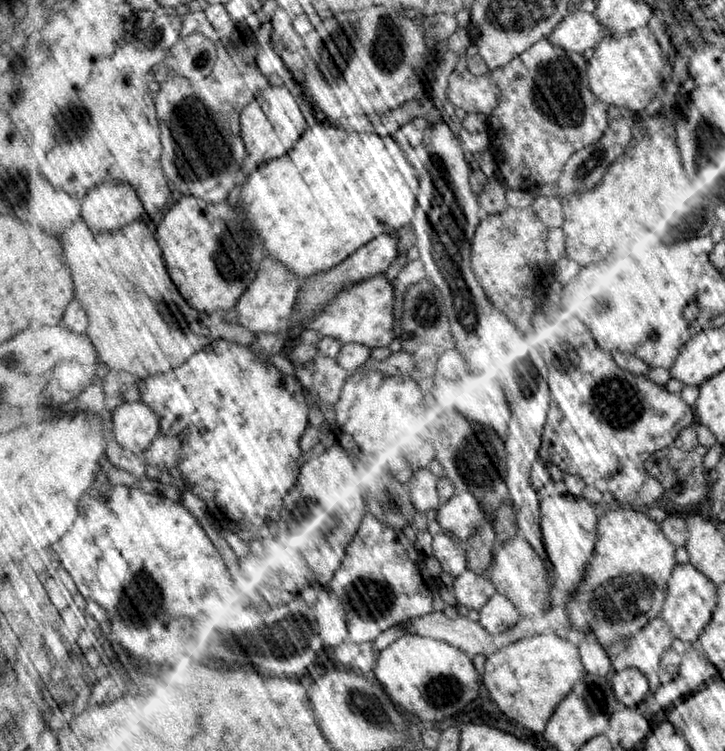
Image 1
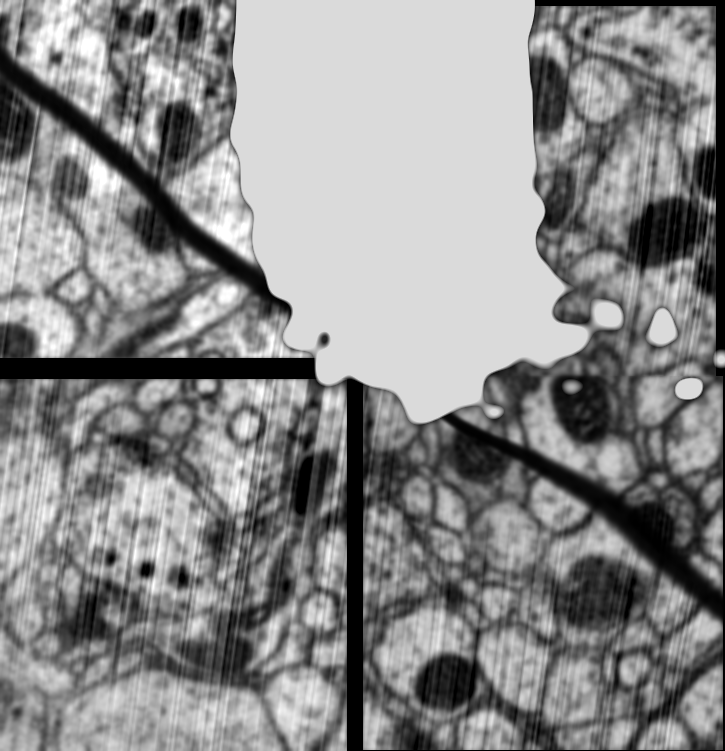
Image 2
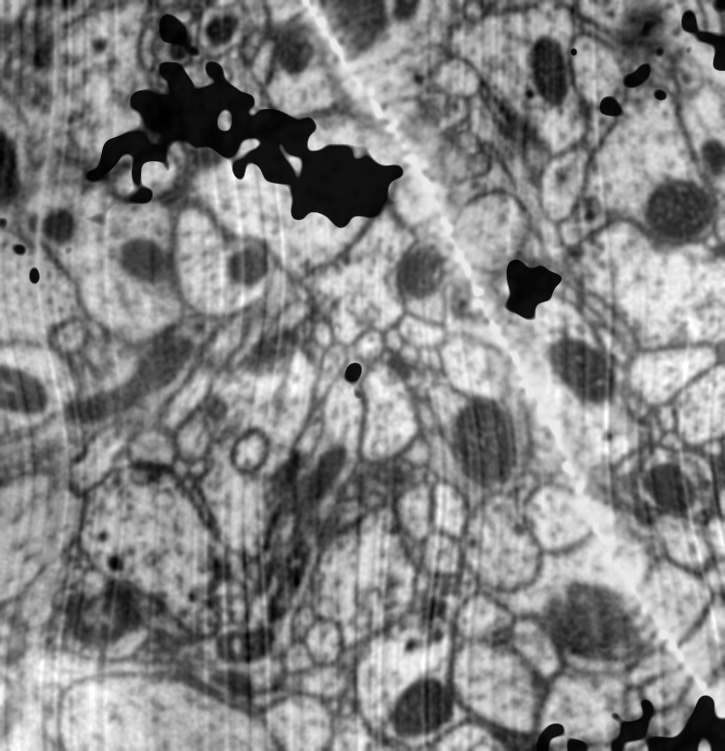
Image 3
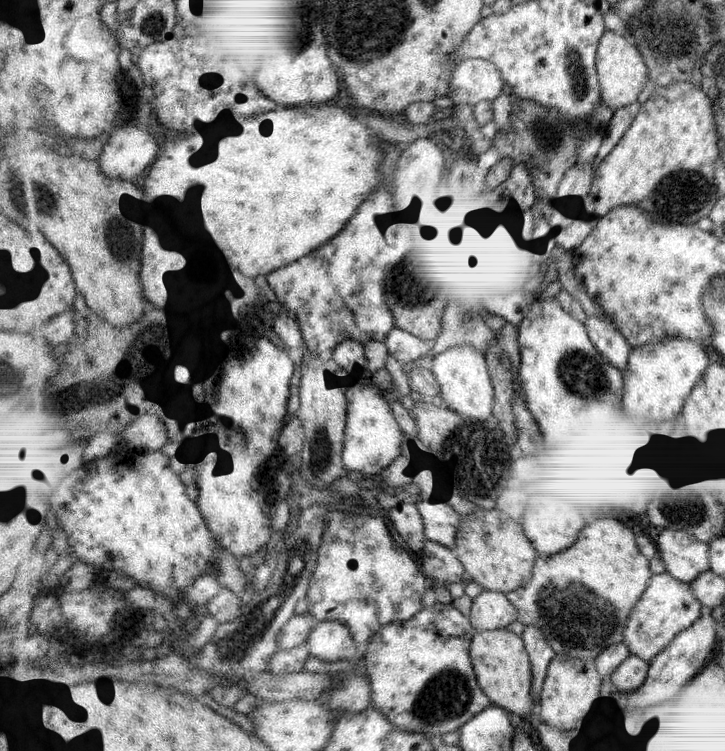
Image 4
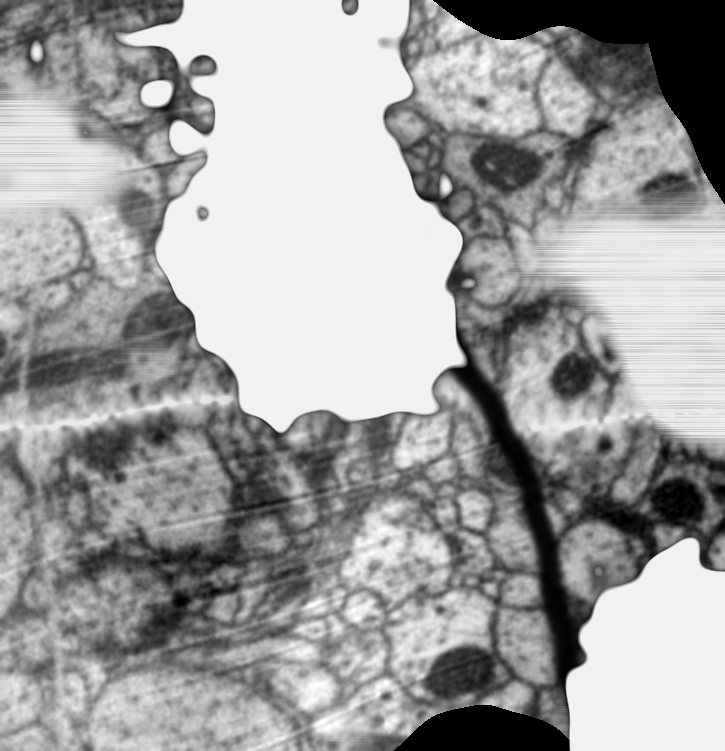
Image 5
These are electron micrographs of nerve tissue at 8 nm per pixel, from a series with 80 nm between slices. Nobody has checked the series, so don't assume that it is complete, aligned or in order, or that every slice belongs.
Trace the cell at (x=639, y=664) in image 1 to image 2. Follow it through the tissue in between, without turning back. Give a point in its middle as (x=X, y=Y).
(x=639, y=636)

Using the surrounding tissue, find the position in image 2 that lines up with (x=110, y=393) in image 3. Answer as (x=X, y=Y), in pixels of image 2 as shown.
(x=98, y=345)

